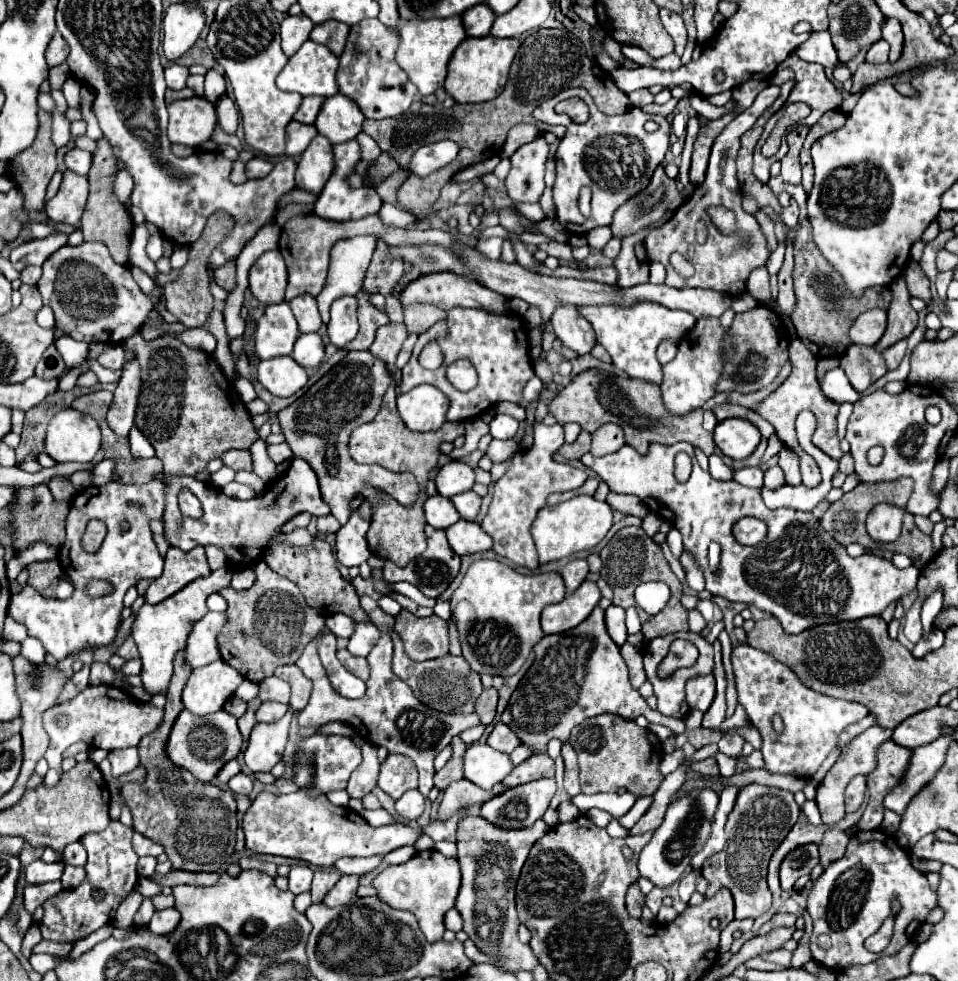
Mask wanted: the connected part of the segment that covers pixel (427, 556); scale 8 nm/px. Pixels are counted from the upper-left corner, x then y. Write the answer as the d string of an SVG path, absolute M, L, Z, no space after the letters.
M426 525L426 537L428 537L428 549L420 557L416 557L404 569L400 569L400 567L396 567L394 563L388 561L384 565L384 577L386 577L386 581L408 581L414 587L418 587L426 597L436 599L452 583L452 579L458 575L460 557L450 549L450 545L446 541L446 533L442 529L434 529L434 527Z

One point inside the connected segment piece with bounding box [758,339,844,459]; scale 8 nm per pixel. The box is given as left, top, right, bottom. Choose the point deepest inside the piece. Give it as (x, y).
(800, 391)

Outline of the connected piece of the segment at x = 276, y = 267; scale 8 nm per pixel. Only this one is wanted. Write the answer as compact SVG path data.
M278 249L262 253L248 273L250 291L258 301L266 305L284 301L286 279L286 265Z

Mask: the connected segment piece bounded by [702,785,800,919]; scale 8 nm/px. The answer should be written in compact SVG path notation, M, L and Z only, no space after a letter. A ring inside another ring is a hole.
M746 785L742 787L734 811L726 823L726 847L712 855L702 865L702 875L710 883L706 897L714 897L720 889L728 889L734 897L736 919L758 919L772 905L772 893L766 885L766 869L772 851L788 835L798 819L800 807L790 791L782 791L766 785Z

